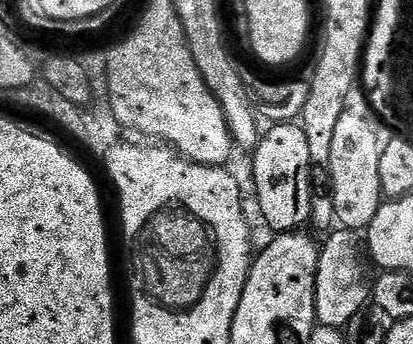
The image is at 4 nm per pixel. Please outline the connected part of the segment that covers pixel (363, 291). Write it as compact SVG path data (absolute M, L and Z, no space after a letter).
M336 228L320 248L315 315L319 325L344 328L357 311L366 308L373 295L372 280L367 277L371 261L362 236L356 231Z

